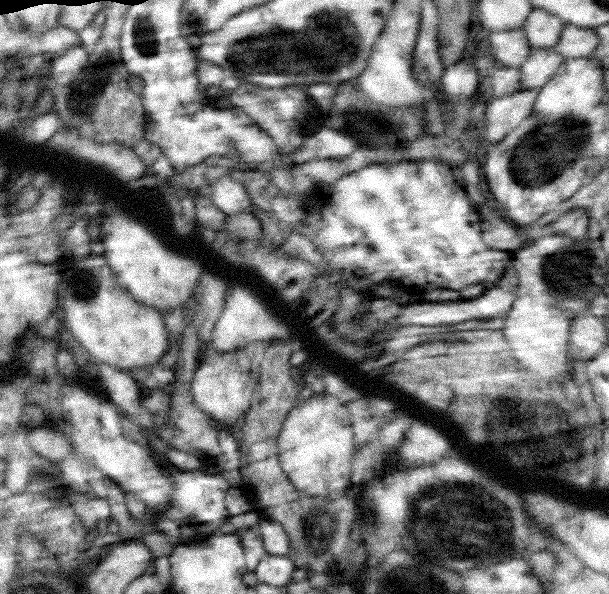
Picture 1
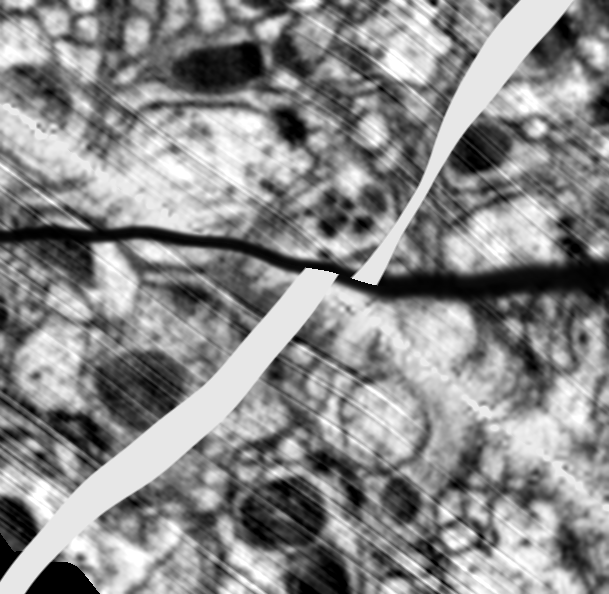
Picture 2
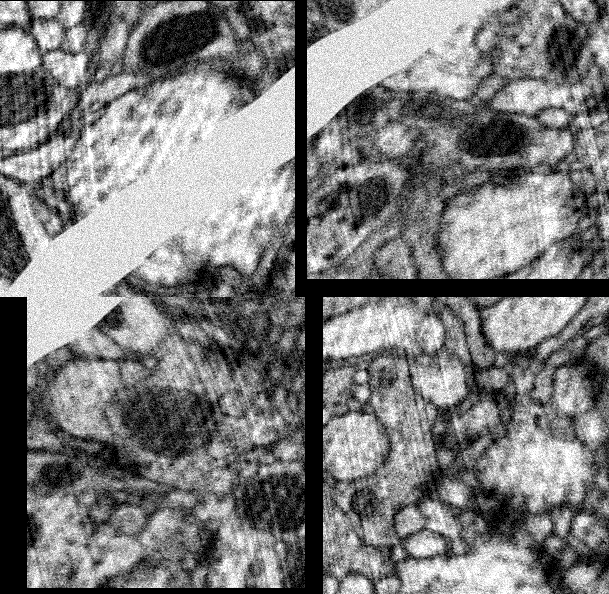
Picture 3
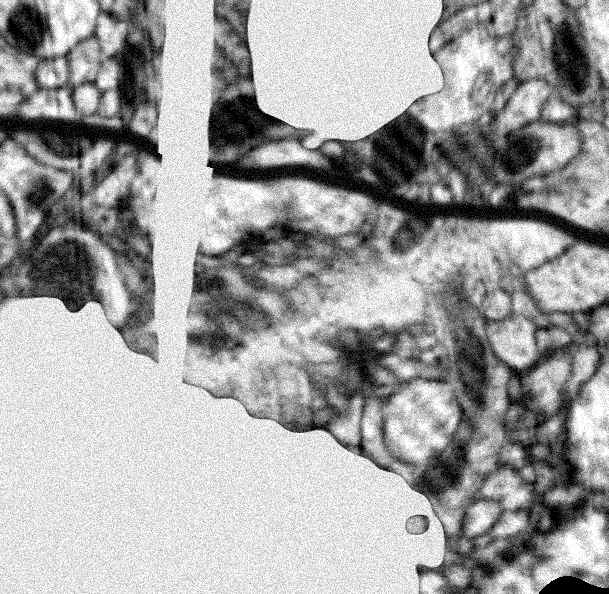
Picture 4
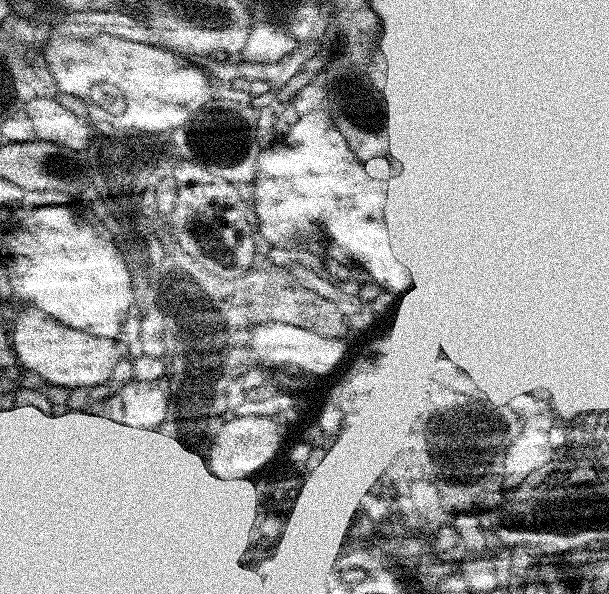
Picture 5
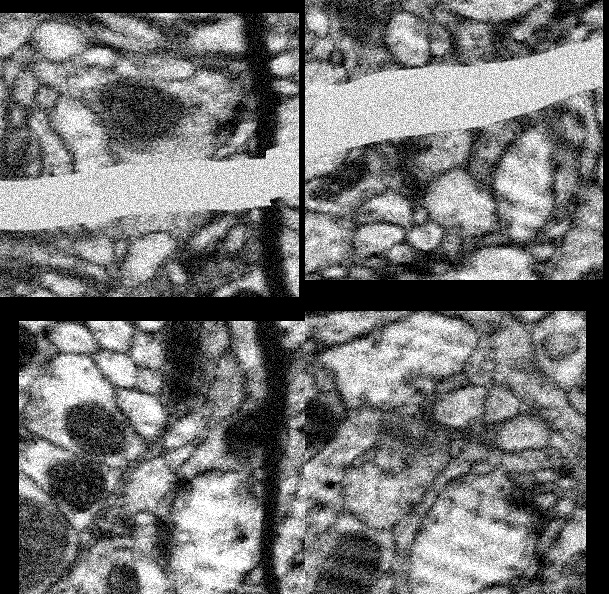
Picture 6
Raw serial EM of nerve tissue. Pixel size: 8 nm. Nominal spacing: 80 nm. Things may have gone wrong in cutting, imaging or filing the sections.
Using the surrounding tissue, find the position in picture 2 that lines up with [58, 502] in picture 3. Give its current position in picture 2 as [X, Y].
[45, 493]

